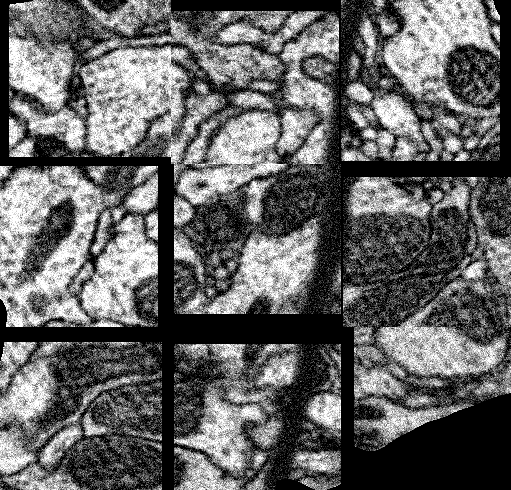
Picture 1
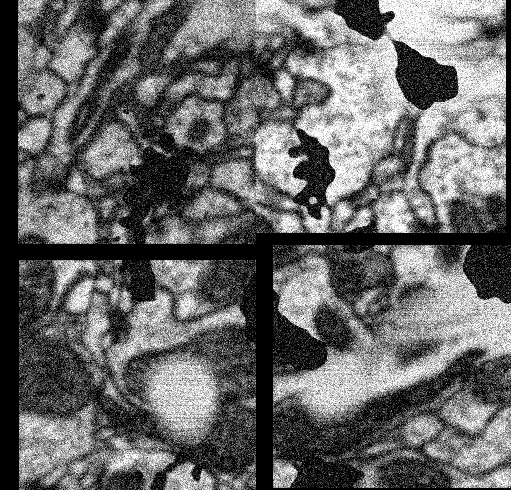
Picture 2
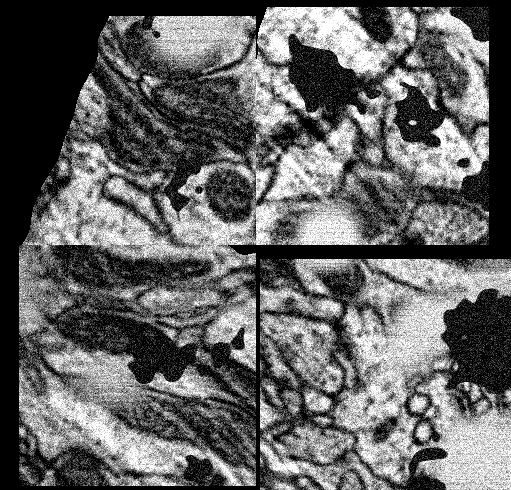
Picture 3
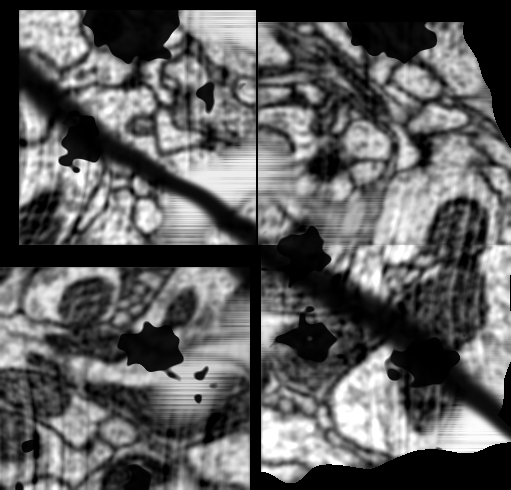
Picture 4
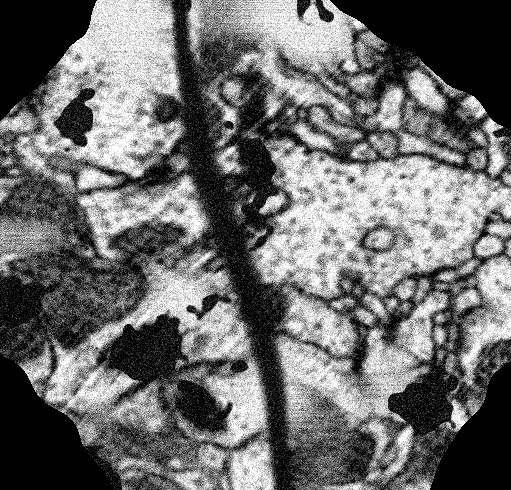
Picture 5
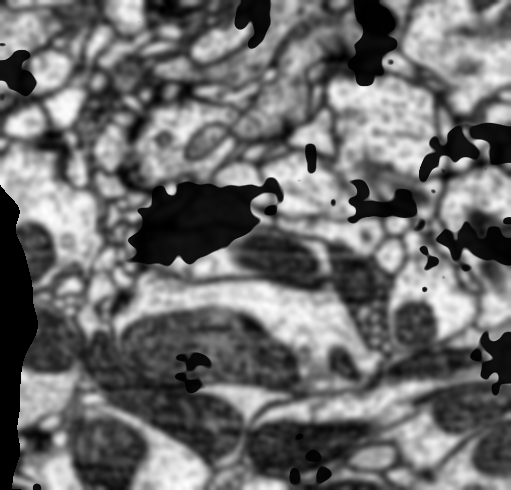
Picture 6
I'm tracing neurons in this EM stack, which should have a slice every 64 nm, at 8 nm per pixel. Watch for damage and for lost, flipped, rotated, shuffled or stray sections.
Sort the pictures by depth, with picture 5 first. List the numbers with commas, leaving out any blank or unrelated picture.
5, 3, 1, 6, 4, 2

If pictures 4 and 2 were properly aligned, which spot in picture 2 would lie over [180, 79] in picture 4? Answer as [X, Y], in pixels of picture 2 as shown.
[260, 49]

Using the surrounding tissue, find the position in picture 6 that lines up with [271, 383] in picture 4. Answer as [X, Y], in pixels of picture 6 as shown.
[247, 456]

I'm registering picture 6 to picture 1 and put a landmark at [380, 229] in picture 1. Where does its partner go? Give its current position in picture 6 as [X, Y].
[154, 330]

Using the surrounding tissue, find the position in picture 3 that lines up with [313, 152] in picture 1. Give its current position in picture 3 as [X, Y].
[369, 349]

